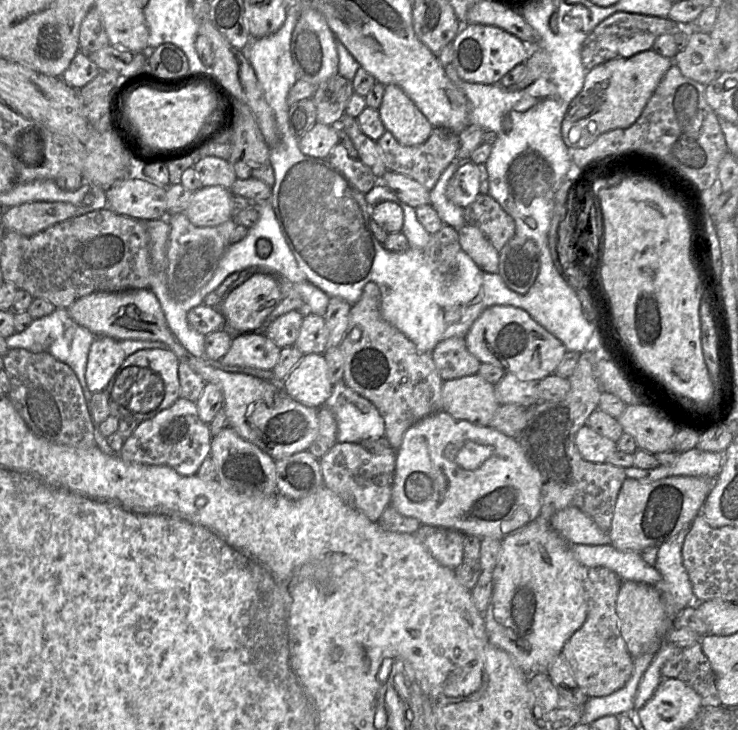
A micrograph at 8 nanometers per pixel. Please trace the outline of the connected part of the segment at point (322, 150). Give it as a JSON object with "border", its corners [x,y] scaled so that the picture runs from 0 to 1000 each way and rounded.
{"border":[[[427,168],[407,190],[407,207],[417,214],[442,218],[458,197],[458,173]]]}

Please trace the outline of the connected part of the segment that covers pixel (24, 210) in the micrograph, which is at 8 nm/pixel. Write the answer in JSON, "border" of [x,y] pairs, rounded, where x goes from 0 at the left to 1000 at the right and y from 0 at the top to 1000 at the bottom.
{"border":[[[37,277],[8,285],[3,307],[8,316],[43,323],[106,295],[106,284],[89,277]]]}

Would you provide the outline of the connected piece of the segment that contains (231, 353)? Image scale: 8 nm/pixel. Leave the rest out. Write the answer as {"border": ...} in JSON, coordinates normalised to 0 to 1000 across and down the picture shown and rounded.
{"border":[[[318,458],[309,482],[298,496],[306,501],[369,507],[377,496],[379,482],[381,478],[359,459]]]}

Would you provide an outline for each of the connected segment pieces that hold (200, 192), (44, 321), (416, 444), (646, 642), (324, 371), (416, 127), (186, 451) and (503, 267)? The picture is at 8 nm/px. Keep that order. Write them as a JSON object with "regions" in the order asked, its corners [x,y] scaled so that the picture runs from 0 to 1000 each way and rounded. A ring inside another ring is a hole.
{"regions":[[[[275,255],[262,263],[251,295],[268,311],[298,308],[310,300],[317,300],[316,268],[312,259],[301,255]]],[[[76,422],[69,430],[51,437],[45,437],[43,442],[30,455],[20,455],[7,463],[9,474],[14,477],[33,477],[42,482],[64,482],[76,492],[93,500],[103,511],[108,523],[118,556],[123,551],[125,537],[121,536],[115,518],[119,482],[130,458],[121,451],[104,444],[93,432],[91,422]],[[50,458],[64,458],[70,463],[70,471],[61,474],[47,468]]],[[[596,562],[561,579],[547,593],[545,608],[537,618],[528,692],[542,704],[561,708],[575,719],[680,740],[732,704],[732,651],[696,599],[664,584],[615,573]]],[[[856,795],[843,797],[836,822],[835,840],[839,847],[839,860],[856,901],[873,893],[889,895],[900,879],[905,864],[911,860],[902,845],[902,837],[896,812],[886,803]]],[[[424,484],[411,486],[379,526],[396,547],[430,562],[440,555],[453,530],[439,486]]],[[[538,116],[522,118],[512,152],[522,177],[547,200],[575,196],[588,177],[560,138]]],[[[243,544],[228,559],[188,579],[159,622],[171,633],[225,637],[248,652],[259,652],[285,623],[286,604],[283,582],[270,573],[266,552]]],[[[696,322],[676,345],[673,374],[686,392],[702,403],[715,400],[730,368],[730,340],[717,326]]]]}

